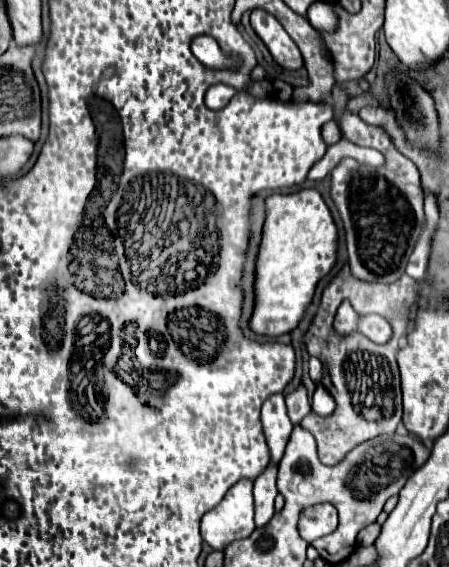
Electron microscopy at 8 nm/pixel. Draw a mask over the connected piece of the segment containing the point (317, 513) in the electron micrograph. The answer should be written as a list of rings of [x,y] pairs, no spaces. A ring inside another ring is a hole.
[[[319,503],[305,507],[299,515],[299,535],[313,543],[319,537],[325,537],[337,529],[337,511],[331,503]]]

